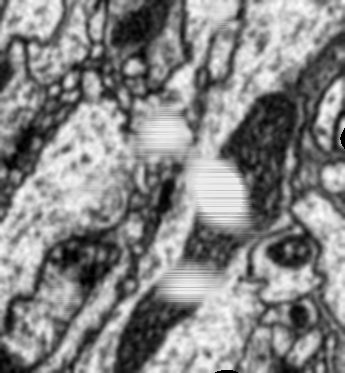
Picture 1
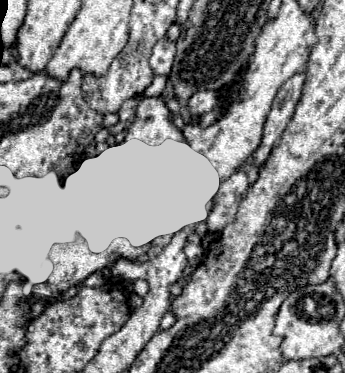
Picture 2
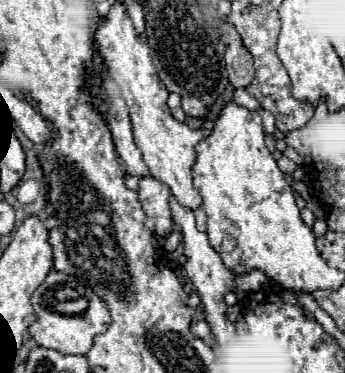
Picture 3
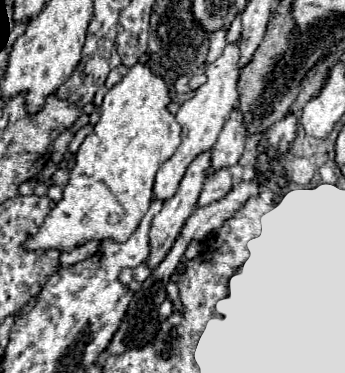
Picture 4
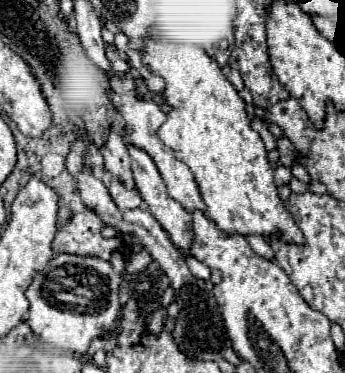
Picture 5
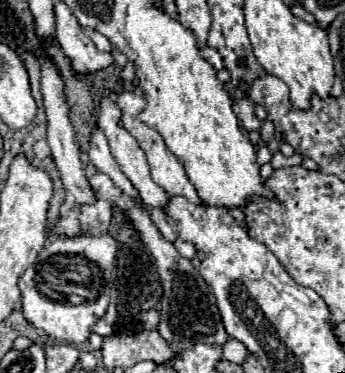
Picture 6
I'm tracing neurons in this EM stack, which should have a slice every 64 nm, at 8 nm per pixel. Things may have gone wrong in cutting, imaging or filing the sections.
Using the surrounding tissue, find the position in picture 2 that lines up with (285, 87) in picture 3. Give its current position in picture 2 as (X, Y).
(113, 72)

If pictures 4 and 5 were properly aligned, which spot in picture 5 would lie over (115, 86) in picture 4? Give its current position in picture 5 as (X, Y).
(232, 88)

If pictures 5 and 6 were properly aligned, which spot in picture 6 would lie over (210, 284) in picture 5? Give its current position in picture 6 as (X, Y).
(199, 265)

